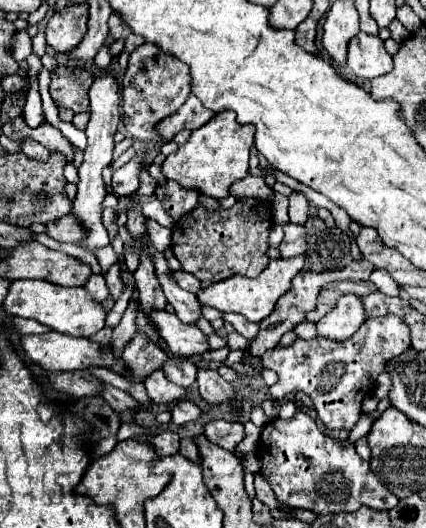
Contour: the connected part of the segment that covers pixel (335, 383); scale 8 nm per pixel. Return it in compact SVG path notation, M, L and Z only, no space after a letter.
M389 313L385 317L367 319L359 331L345 341L315 337L295 339L287 347L277 345L261 357L261 365L279 375L277 385L269 389L273 399L283 401L295 393L305 393L313 399L317 415L327 429L353 429L361 417L361 401L371 393L373 383L377 383L377 377L385 371L387 361L399 357L409 347L409 325Z

